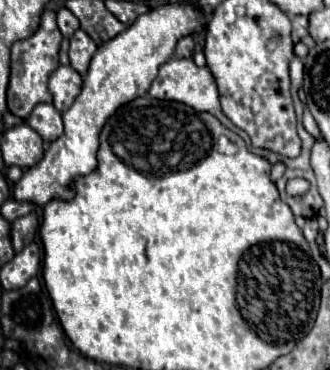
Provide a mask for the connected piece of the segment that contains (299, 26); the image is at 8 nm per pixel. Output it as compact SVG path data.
M293 16L293 18L291 18L291 24L293 24L291 36L293 36L295 42L299 42L303 36L309 34L309 32L307 32L307 16Z

